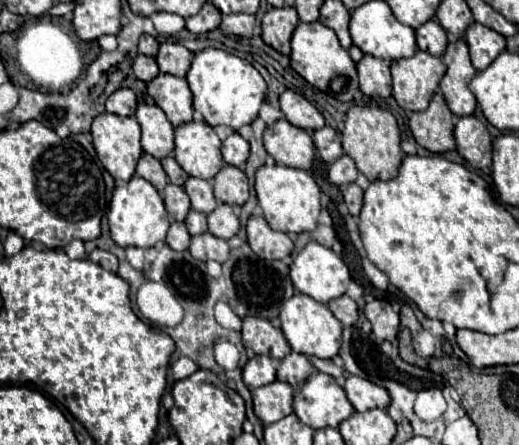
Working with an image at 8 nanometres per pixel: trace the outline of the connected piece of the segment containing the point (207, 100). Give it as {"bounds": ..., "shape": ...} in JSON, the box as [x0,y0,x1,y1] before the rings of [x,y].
{"bounds":[187,49,267,131],"shape":[[[205,49],[195,53],[193,65],[187,73],[187,83],[193,91],[193,107],[203,115],[205,123],[211,127],[227,125],[235,131],[257,119],[259,107],[267,93],[265,79],[251,63],[221,49]]]}

